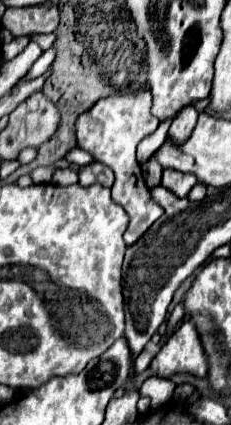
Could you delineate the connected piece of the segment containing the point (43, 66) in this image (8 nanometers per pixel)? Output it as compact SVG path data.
M47 49L37 61L35 65L31 67L31 71L25 75L25 79L33 79L33 77L39 77L47 71L47 67L51 67L51 63L55 61L55 49Z

